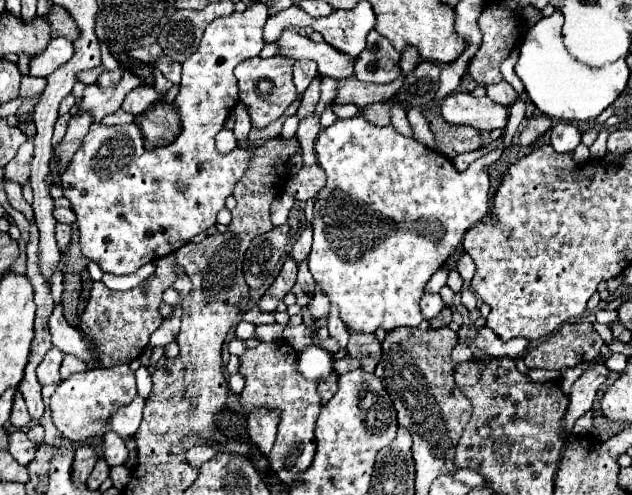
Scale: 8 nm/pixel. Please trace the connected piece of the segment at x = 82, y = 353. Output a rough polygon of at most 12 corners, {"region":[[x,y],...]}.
{"region":[[60,305],[48,327],[60,351],[96,367],[98,359],[82,331],[66,323]]}

